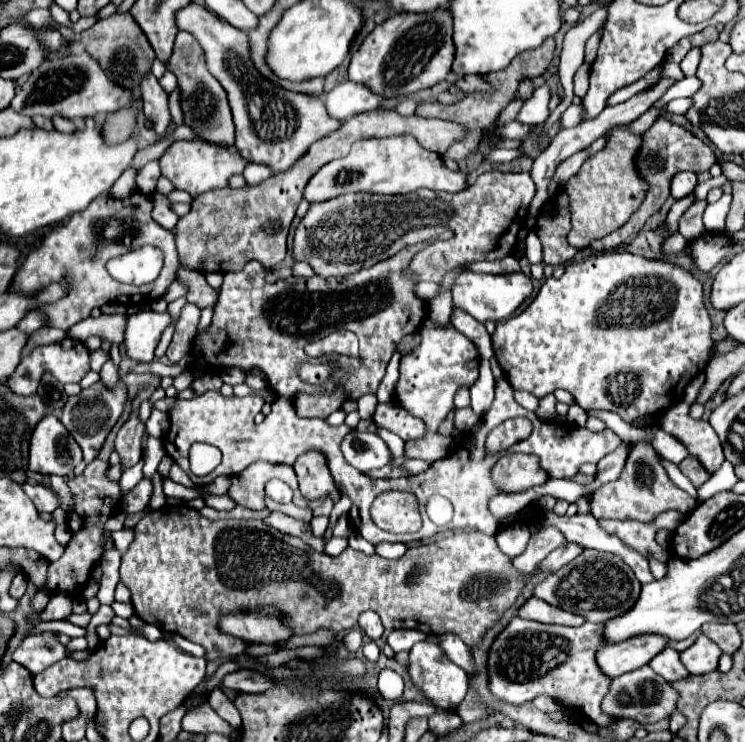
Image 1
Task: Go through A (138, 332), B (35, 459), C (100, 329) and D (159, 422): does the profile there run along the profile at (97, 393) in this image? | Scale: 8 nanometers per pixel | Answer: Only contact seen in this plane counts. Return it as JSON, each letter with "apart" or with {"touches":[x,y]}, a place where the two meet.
{"A":"apart","B":{"touches":[72,437]},"C":"apart","D":"apart"}

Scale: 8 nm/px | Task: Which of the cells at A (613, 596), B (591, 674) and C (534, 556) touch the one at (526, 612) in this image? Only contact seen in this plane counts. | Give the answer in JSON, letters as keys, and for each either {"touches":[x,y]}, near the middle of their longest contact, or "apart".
{"A":{"touches":[560,608]},"B":{"touches":[550,623]},"C":"apart"}

